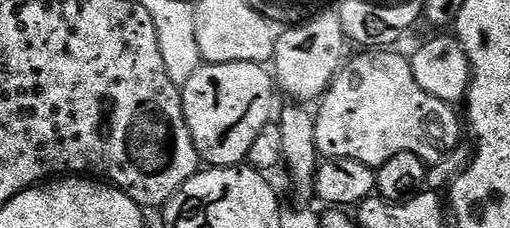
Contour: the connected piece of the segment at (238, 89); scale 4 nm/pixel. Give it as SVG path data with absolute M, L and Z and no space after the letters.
M253 62L204 63L193 79L181 87L181 92L185 123L193 135L193 143L200 158L211 167L242 166L249 155L249 147L253 147L253 139L257 139L261 127L272 120L276 108L276 82L262 64Z

